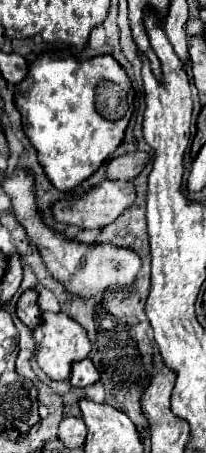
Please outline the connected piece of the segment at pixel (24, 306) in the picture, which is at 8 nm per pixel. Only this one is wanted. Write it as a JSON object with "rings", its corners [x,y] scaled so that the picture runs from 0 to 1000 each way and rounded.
{"rings":[[[141,638],[102,651],[92,669],[83,669],[83,695],[112,713],[131,713],[131,722],[170,726],[180,717],[199,717],[199,682],[180,673],[180,642]]]}

